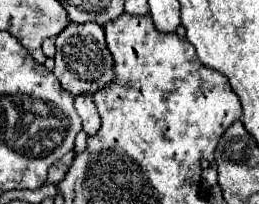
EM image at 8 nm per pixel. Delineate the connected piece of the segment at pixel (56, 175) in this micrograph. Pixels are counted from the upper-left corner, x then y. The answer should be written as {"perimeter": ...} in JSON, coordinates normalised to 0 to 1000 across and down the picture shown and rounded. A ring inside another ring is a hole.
{"perimeter":[[[278,730],[278,740],[263,740],[232,789],[216,789],[216,799],[185,828],[185,887],[178,887],[178,897],[224,907],[224,897],[239,887],[239,868],[263,848],[263,828],[270,828],[270,809],[278,809],[278,789],[286,789],[286,760],[293,760],[293,740]]]}

